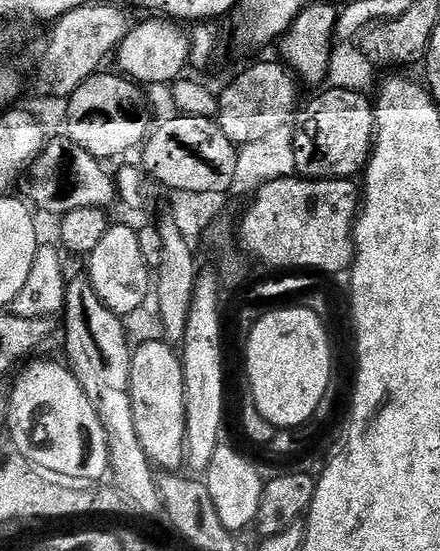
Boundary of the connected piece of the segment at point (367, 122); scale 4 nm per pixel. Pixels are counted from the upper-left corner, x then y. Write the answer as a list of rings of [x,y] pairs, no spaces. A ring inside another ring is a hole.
[[[331,87],[320,92],[324,91],[295,114],[293,151],[296,173],[317,181],[328,181],[332,177],[355,178],[368,164],[368,154],[376,135],[376,110],[363,92]]]

